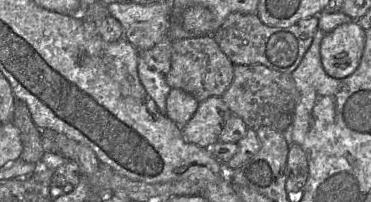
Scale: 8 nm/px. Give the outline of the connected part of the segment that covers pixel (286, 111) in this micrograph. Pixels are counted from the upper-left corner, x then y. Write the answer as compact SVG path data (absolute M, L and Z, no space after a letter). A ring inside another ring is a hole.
M261 64L234 65L233 80L222 95L232 114L243 120L254 131L260 127L289 133L294 110L298 100L298 90L291 73L271 70Z

